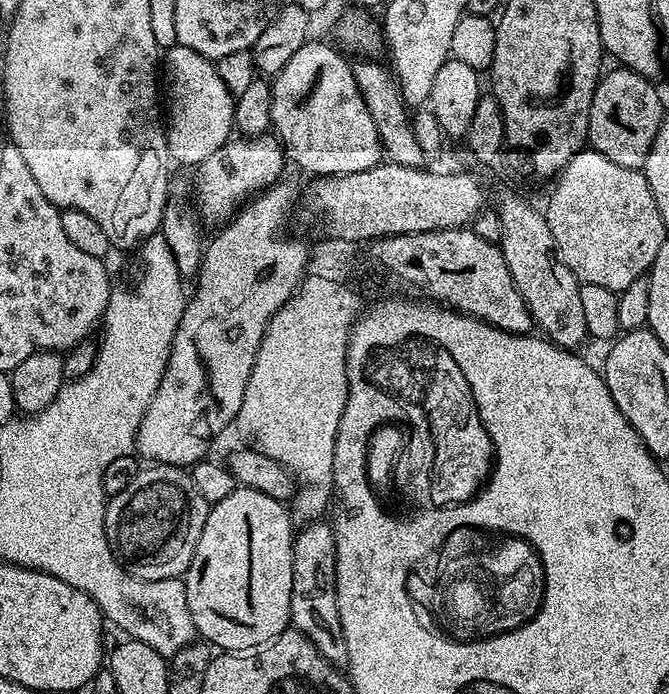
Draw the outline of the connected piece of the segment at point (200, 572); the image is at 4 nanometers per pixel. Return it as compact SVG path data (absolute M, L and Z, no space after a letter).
M238 486L230 498L209 507L202 538L198 538L194 558L182 579L190 618L213 649L259 650L289 627L292 524L293 517L281 501L253 488Z

